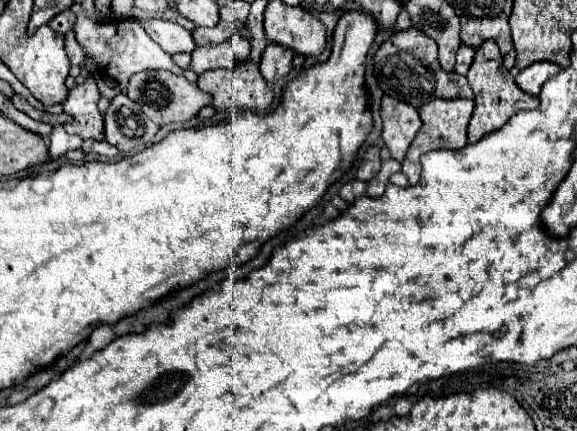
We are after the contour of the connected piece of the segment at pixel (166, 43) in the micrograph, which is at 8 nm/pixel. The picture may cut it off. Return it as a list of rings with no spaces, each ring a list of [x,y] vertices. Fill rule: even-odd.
[[[139,18],[139,22],[143,24],[145,32],[167,52],[167,54],[177,54],[177,52],[193,52],[195,50],[195,42],[189,30],[185,30],[183,26],[169,22],[169,20],[161,20],[161,18]]]

